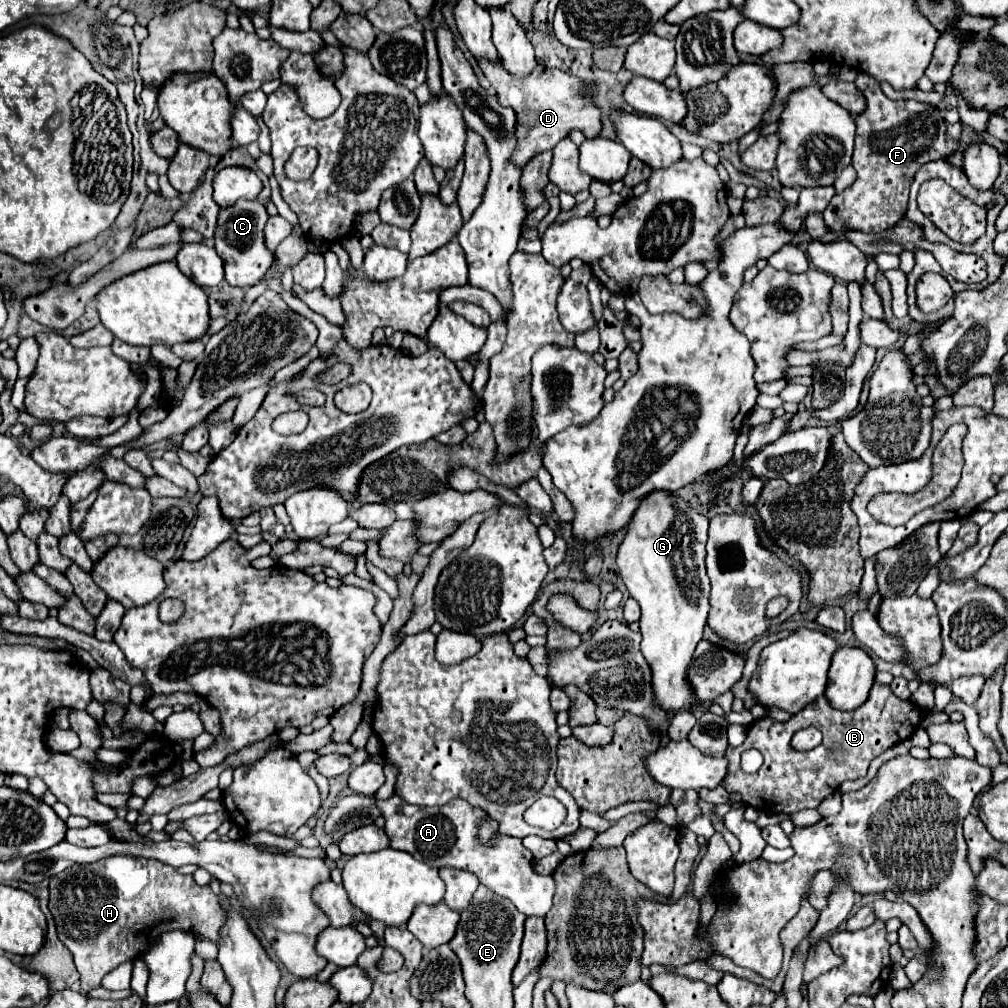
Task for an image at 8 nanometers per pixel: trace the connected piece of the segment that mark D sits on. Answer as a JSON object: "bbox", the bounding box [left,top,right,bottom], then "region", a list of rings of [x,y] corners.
{"bbox":[479,60,603,168],"region":[[[479,60],[479,66],[487,80],[491,82],[497,100],[501,106],[509,106],[517,114],[517,124],[515,124],[515,136],[517,136],[517,146],[509,158],[509,162],[517,168],[525,168],[529,160],[541,152],[553,150],[559,140],[567,138],[571,130],[583,132],[587,140],[595,140],[601,136],[603,122],[601,122],[601,108],[595,106],[591,94],[587,94],[589,84],[583,84],[577,76],[571,76],[559,68],[547,68],[547,66],[537,66],[527,80],[515,80],[503,64],[491,64],[487,60]]]}

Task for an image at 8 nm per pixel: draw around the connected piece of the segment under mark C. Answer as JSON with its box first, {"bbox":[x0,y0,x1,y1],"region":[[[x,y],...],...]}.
{"bbox":[215,200,273,288],"region":[[[237,200],[233,206],[221,208],[215,230],[215,250],[225,264],[225,280],[231,286],[249,288],[257,284],[273,264],[273,252],[265,244],[265,222],[269,214],[259,200]]]}

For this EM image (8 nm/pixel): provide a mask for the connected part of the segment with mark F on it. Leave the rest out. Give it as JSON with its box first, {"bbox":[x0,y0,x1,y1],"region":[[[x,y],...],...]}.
{"bbox":[823,72,957,234],"region":[[[865,72],[858,73],[855,84],[867,100],[865,112],[855,118],[857,138],[853,168],[857,170],[857,180],[829,202],[823,216],[827,226],[835,232],[855,228],[859,232],[877,234],[903,218],[915,172],[931,160],[943,160],[953,154],[957,142],[945,138],[945,120],[939,108],[909,98],[889,100],[881,92],[879,82]]]}

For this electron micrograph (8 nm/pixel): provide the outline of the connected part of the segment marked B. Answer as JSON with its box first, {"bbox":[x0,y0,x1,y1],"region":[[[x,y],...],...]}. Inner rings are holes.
{"bbox":[723,682,921,814],"region":[[[879,682],[873,684],[871,694],[865,704],[851,712],[841,712],[829,706],[825,696],[813,700],[803,712],[797,712],[789,722],[777,722],[771,716],[755,720],[747,738],[737,748],[727,748],[725,756],[729,758],[729,772],[723,780],[723,788],[729,794],[741,794],[741,802],[757,808],[765,814],[793,814],[805,808],[817,808],[821,800],[839,790],[845,780],[857,780],[867,774],[869,762],[881,752],[889,750],[897,742],[907,740],[919,726],[921,712],[911,704],[911,700],[897,698],[889,686]],[[815,726],[823,732],[823,742],[815,750],[797,752],[789,746],[791,736],[801,730]],[[747,748],[757,748],[765,762],[755,774],[745,774],[739,768],[739,756]]]}

